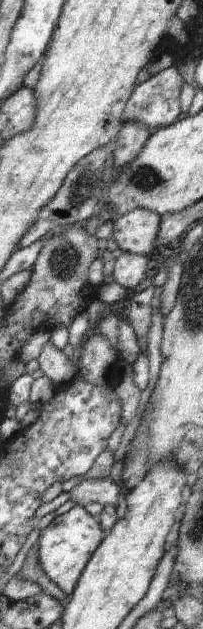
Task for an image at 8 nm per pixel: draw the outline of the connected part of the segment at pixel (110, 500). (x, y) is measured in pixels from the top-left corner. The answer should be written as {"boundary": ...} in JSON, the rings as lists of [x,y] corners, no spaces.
{"boundary":[[[108,476],[96,479],[83,479],[68,493],[70,494],[70,500],[82,507],[91,504],[91,502],[117,506],[119,491],[120,486]]]}

